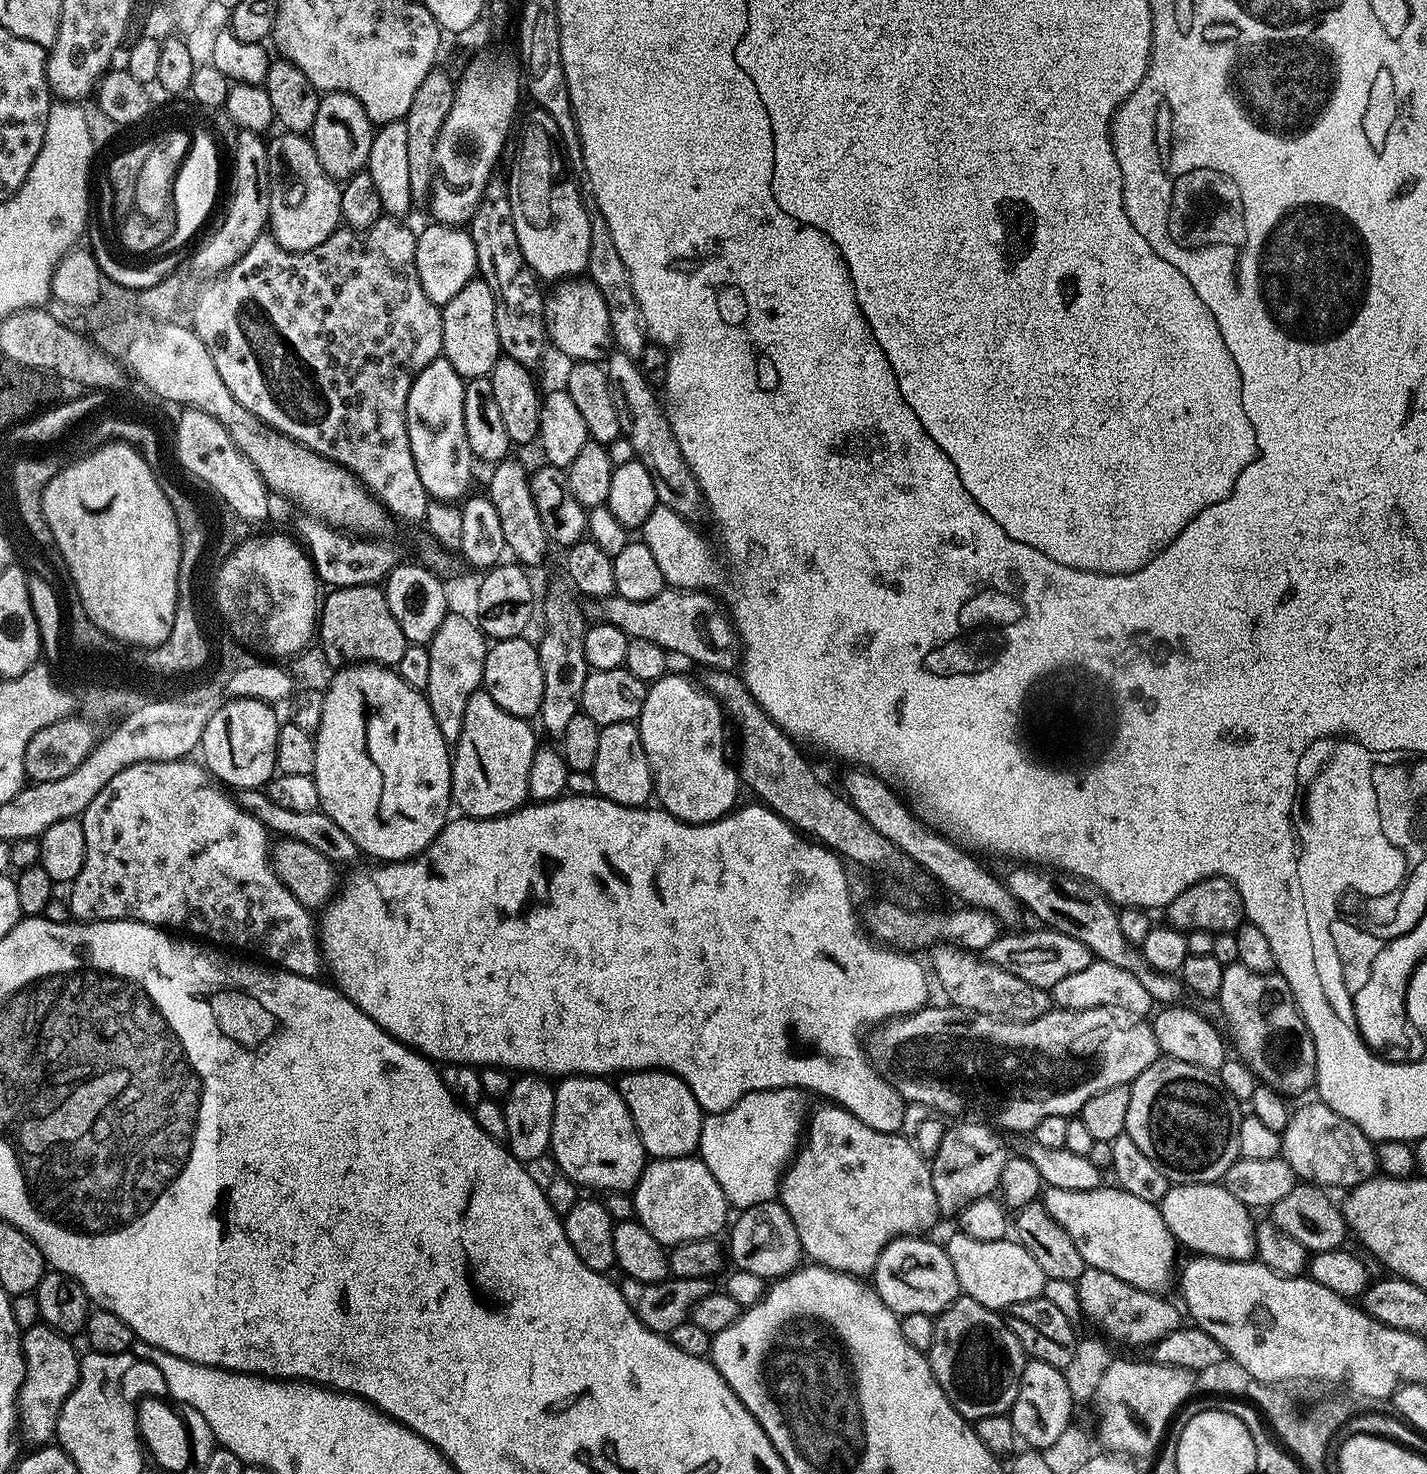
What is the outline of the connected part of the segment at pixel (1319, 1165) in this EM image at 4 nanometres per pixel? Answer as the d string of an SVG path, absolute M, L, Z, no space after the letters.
M1323 1102L1315 1103L1304 1104L1297 1112L1295 1109L1289 1115L1284 1128L1284 1131L1288 1134L1288 1156L1284 1161L1290 1166L1293 1177L1299 1178L1301 1181L1317 1186L1340 1186L1340 1178L1338 1176L1342 1174L1342 1168L1344 1168L1344 1162L1346 1162L1346 1152L1342 1150L1338 1132L1344 1132L1340 1128L1346 1128L1344 1126L1346 1118L1342 1117L1337 1109L1326 1106Z

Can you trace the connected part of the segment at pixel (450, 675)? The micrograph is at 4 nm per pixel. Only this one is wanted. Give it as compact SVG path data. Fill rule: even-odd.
M453 610L444 613L436 631L431 633L430 640L432 644L427 645L429 674L426 695L445 740L455 742L460 736L462 714L469 694L477 691L483 681L484 659L490 644L489 641L484 641L484 632L474 617Z

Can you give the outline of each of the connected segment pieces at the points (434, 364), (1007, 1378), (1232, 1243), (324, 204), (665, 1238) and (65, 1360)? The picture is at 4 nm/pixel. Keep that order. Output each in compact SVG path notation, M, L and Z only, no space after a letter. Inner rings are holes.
M443 358L431 360L428 365L415 373L412 389L408 396L406 418L408 419L410 448L419 471L446 470L452 454L452 464L456 470L456 454L462 442L468 442L466 432L460 432L464 425L464 385L465 381L456 373L452 363Z
M961 1295L935 1317L932 1345L926 1348L926 1355L934 1378L949 1400L996 1404L999 1400L1007 1401L1010 1394L1015 1393L1026 1355L1019 1338L1008 1329L1009 1321L1000 1316L1003 1315L999 1311L987 1308L970 1296Z
M1223 1183L1216 1184L1176 1184L1169 1187L1164 1199L1159 1201L1158 1207L1168 1229L1181 1245L1186 1244L1193 1248L1193 1253L1202 1256L1215 1256L1218 1260L1251 1261L1256 1253L1256 1222L1253 1222L1253 1213L1247 1204L1243 1204L1230 1190L1226 1190Z
M284 132L273 135L271 141L276 143L276 148L267 145L270 186L276 190L276 196L284 196L284 175L286 168L292 168L292 192L288 192L288 200L267 197L267 227L278 247L287 252L305 252L330 238L330 234L341 227L341 185L322 170L318 154L307 135ZM284 160L288 160L288 165L284 165Z
M695 1155L653 1159L645 1167L643 1174L640 1175L640 1181L635 1186L634 1205L635 1219L644 1224L666 1246L679 1246L688 1243L689 1240L713 1237L715 1234L720 1234L716 1232L723 1230L724 1223L726 1223L725 1228L729 1223L728 1195L724 1193L722 1186L703 1160Z
M41 1322L33 1328L23 1329L24 1380L16 1395L18 1428L28 1440L48 1442L53 1439L62 1406L80 1378L80 1356L67 1335Z

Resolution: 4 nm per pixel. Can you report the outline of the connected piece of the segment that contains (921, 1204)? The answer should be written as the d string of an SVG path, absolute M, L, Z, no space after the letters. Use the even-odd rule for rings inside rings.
M824 1107L828 1108L820 1109L813 1120L811 1117L812 1133L806 1136L806 1143L782 1177L782 1200L796 1217L802 1252L807 1259L808 1256L812 1259L809 1261L864 1278L867 1272L868 1275L875 1273L878 1258L891 1240L924 1234L927 1228L935 1226L938 1209L932 1170L920 1149L904 1134L880 1132L869 1124L863 1124L845 1108Z

